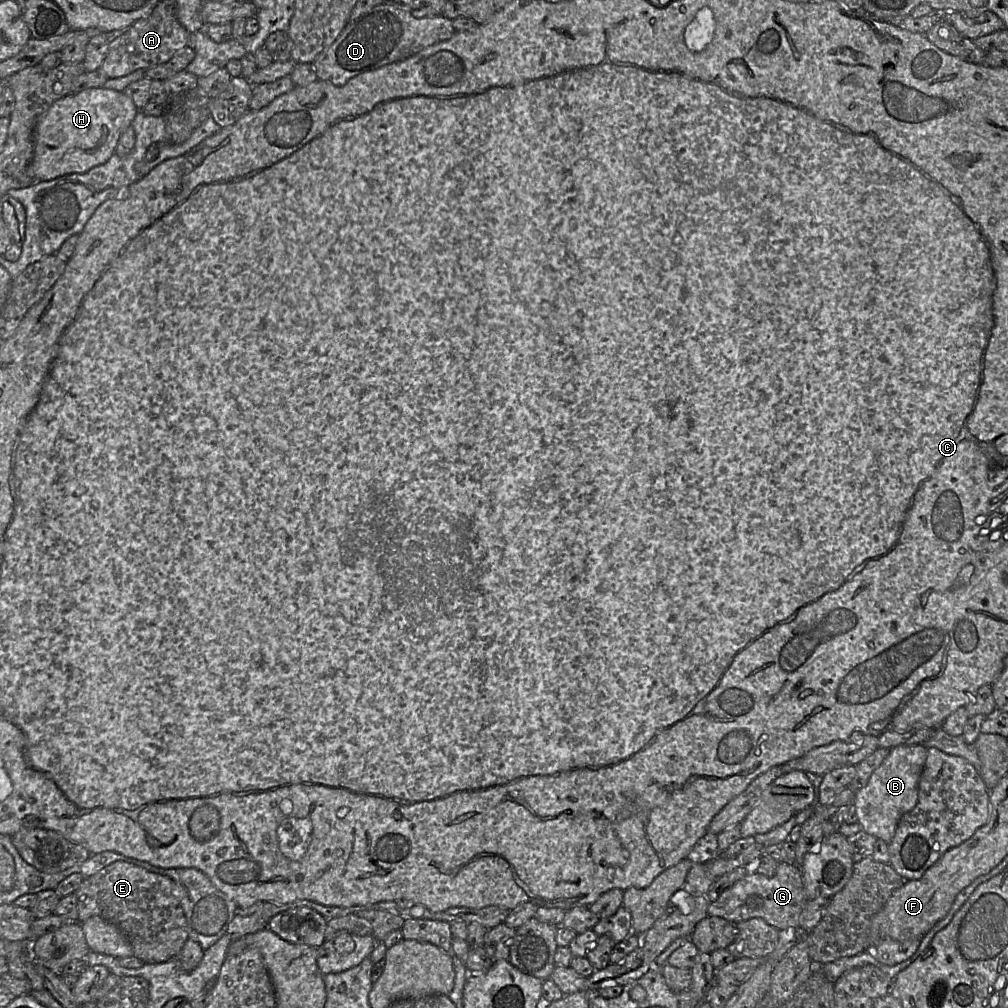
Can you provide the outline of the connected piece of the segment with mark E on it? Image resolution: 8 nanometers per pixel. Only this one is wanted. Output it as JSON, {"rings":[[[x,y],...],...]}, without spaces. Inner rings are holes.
{"rings":[[[116,861],[83,879],[73,894],[77,898],[77,922],[99,916],[116,925],[129,941],[133,956],[144,963],[163,963],[176,958],[189,939],[187,920],[175,884],[167,876]]]}

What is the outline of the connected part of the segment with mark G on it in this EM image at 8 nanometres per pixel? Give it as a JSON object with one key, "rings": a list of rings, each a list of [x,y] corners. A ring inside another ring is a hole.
{"rings":[[[779,862],[773,876],[766,877],[750,869],[731,887],[722,892],[708,906],[708,915],[739,923],[752,918],[761,918],[779,932],[799,930],[799,917],[807,901],[800,867],[796,864]]]}

